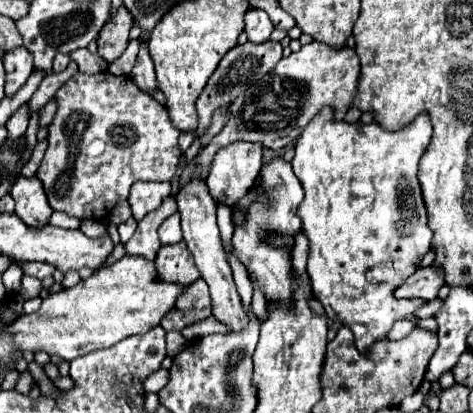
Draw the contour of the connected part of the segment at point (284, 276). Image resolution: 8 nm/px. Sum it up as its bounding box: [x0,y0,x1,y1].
[232,157,304,307]

